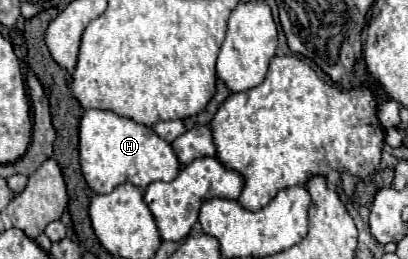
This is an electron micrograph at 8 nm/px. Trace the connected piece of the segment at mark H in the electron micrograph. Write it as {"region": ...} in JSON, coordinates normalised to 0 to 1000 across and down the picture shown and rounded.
{"region":[[[216,421],[196,459],[191,521],[196,653],[230,745],[270,745],[299,707],[358,730],[377,699],[422,699],[441,660],[441,629],[417,552],[397,544],[368,490],[328,475],[324,459],[294,452],[275,429]]]}

